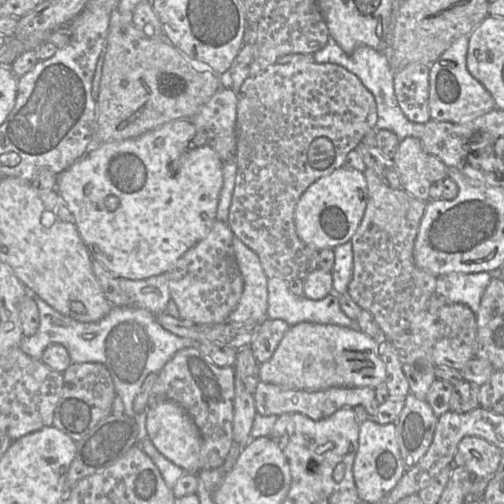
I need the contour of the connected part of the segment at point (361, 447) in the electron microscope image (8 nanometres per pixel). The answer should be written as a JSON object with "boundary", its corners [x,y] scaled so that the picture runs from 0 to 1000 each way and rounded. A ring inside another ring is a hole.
{"boundary":[[[732,829],[714,841],[710,893],[700,919],[702,954],[716,994],[746,998],[766,984],[804,938],[786,841],[752,841]]]}

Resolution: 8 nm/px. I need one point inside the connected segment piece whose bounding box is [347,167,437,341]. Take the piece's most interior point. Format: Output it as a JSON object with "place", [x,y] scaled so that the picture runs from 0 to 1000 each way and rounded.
{"place":[764,558]}

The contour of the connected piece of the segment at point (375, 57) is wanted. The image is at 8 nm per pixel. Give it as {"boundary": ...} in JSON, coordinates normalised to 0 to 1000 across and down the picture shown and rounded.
{"boundary":[[[653,73],[649,87],[621,109],[615,107],[613,113],[595,119],[577,117],[577,113],[556,113],[548,121],[548,125],[560,129],[587,123],[659,125],[679,131],[702,147],[740,188],[748,214],[748,258],[772,258],[786,266],[794,278],[806,272],[835,274],[839,270],[843,246],[813,240],[790,206],[782,181],[784,141],[780,141],[774,129],[772,93],[768,93],[768,99],[750,101],[732,91],[714,89],[696,107],[688,107],[659,73]]]}

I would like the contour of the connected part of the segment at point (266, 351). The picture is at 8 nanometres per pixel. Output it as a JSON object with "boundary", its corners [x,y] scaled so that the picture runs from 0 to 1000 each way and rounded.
{"boundary":[[[526,631],[520,635],[494,685],[504,708],[516,722],[540,708],[573,649],[575,645],[558,633]]]}

